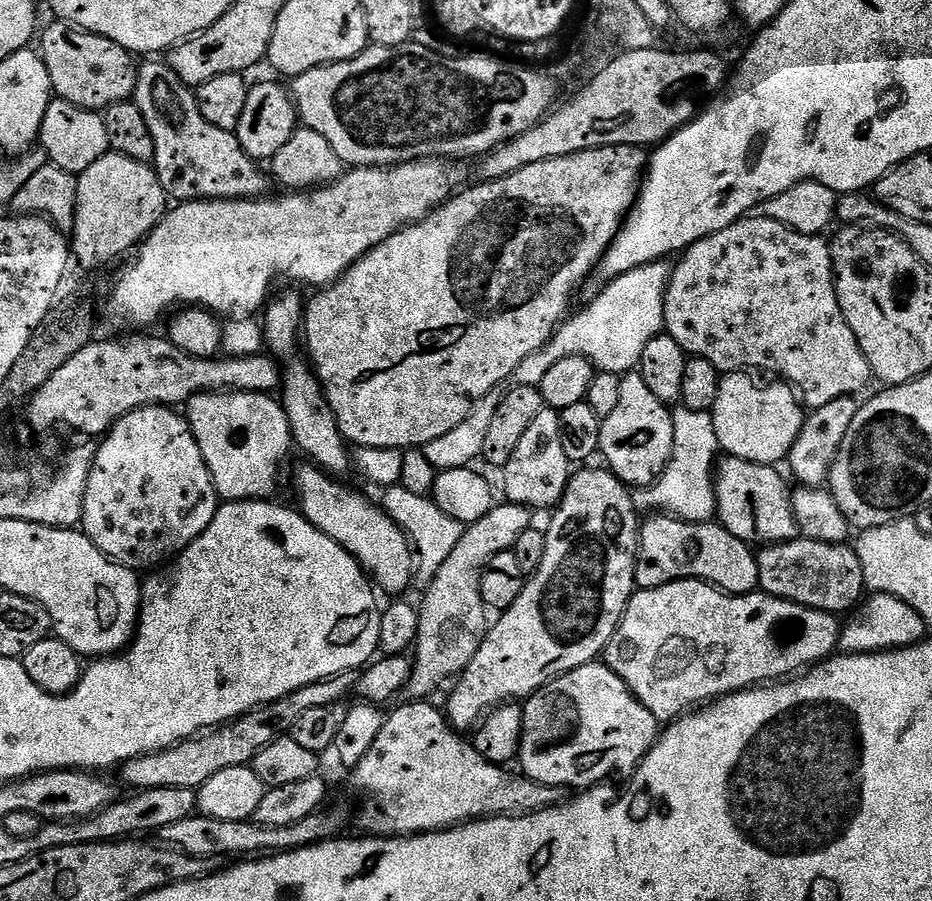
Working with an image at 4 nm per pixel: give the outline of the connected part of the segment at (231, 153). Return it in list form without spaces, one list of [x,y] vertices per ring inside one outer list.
[[[167,63],[143,64],[138,68],[138,82],[134,103],[142,110],[146,118],[146,126],[150,126],[150,134],[154,138],[154,167],[156,177],[162,182],[165,196],[176,202],[189,200],[255,200],[263,197],[268,188],[269,177],[257,161],[246,154],[246,150],[238,142],[235,132],[218,130],[218,126],[210,126],[206,118],[202,118],[202,110],[196,101],[196,93],[189,85],[174,74]]]

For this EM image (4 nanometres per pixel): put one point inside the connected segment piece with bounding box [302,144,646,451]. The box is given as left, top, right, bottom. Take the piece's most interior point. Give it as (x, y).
(430, 322)

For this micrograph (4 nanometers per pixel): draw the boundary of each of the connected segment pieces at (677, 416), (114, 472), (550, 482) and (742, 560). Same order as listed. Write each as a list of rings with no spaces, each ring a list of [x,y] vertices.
[[[683,406],[672,412],[674,446],[672,457],[664,468],[664,475],[655,485],[656,504],[664,512],[685,520],[688,524],[708,524],[717,519],[716,476],[712,467],[720,452],[718,434],[714,434],[714,422],[707,412],[694,414]]]
[[[152,416],[145,424],[136,424],[133,428],[123,428],[121,427],[119,430],[113,431],[103,441],[105,444],[97,450],[96,457],[91,457],[88,469],[88,485],[86,486],[86,494],[84,495],[82,529],[84,528],[85,533],[83,532],[83,535],[86,537],[88,543],[94,545],[113,564],[121,568],[127,568],[136,574],[141,574],[140,572],[148,574],[153,570],[163,569],[160,568],[163,564],[169,563],[168,565],[171,565],[177,557],[187,552],[189,548],[193,547],[199,541],[200,537],[204,535],[204,531],[211,526],[214,518],[218,515],[218,508],[216,508],[218,497],[210,470],[202,458],[202,450],[196,445],[196,439],[192,436],[192,429],[185,421],[183,424],[180,420],[163,420],[160,416]]]
[[[541,414],[537,420],[530,422],[530,430],[522,434],[522,442],[518,442],[508,467],[502,472],[504,492],[508,495],[509,505],[519,506],[525,510],[531,508],[552,510],[559,505],[570,479],[570,466],[566,462],[566,453],[562,451],[560,441],[561,427],[561,417],[556,414]]]
[[[645,523],[640,529],[640,550],[636,554],[636,587],[640,590],[664,590],[683,576],[693,576],[700,580],[696,582],[703,582],[721,593],[748,596],[759,589],[762,571],[748,552],[751,551],[745,545],[724,534],[720,534],[717,540],[699,540],[696,536],[675,532],[664,524]]]

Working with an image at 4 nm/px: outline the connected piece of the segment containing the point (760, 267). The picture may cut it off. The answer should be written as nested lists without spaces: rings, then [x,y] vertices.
[[[763,214],[756,215],[739,220],[737,224],[731,224],[717,236],[699,240],[679,257],[680,265],[671,271],[667,294],[664,296],[664,332],[689,357],[711,364],[717,373],[740,374],[745,370],[752,370],[748,368],[761,368],[764,372],[777,372],[778,375],[785,376],[789,380],[787,383],[793,389],[798,390],[803,403],[809,409],[815,410],[839,405],[841,402],[847,401],[844,400],[847,396],[858,395],[868,383],[873,383],[874,377],[840,309],[829,241],[827,239],[824,241],[824,238],[818,236],[803,236],[800,233],[792,232],[791,229],[777,221],[769,220]]]

